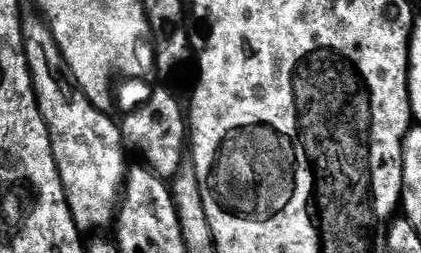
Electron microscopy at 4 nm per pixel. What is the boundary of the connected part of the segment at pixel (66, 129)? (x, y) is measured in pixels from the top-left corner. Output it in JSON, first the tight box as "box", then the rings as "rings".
{"box":[22,18,128,232],"rings":[[[23,18],[22,32],[40,113],[50,130],[52,153],[56,157],[70,211],[79,231],[101,232],[106,229],[102,227],[115,222],[126,182],[128,162],[122,128],[115,120],[114,123],[110,120],[107,112],[96,109],[96,105],[84,97],[68,69],[68,61],[64,61],[64,53],[60,53],[60,45],[56,45],[56,37],[52,37],[49,27],[41,18]]]}

